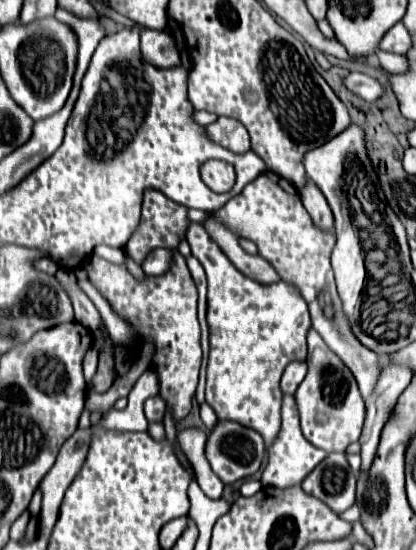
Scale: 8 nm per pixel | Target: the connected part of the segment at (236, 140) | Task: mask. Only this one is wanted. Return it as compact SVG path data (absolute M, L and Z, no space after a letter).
M219 118L217 122L209 124L207 136L235 154L245 154L251 150L251 142L245 126L233 118Z

